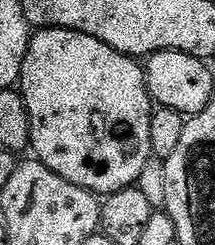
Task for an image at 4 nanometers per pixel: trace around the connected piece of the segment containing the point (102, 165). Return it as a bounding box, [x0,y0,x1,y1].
[19,27,155,197]

